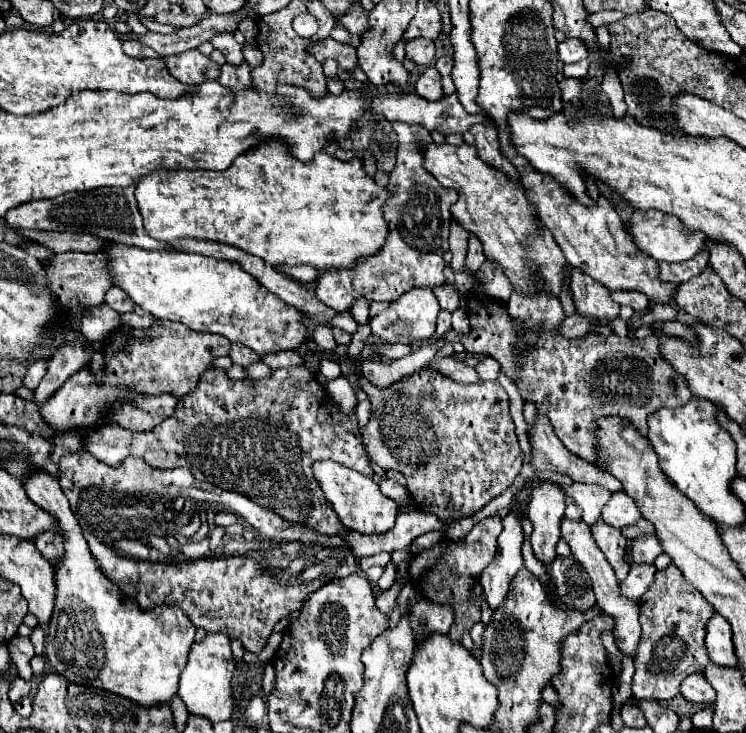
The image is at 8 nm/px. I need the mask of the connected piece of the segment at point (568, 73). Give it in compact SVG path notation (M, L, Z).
M580 60L576 64L564 66L564 78L578 78L578 80L582 80L586 76L586 72L588 72L588 64L590 64L588 60Z

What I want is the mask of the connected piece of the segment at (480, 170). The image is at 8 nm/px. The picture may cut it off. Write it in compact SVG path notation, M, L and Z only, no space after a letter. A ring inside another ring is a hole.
M466 144L426 146L424 166L430 174L436 176L436 180L440 180L444 188L454 188L460 194L458 202L450 208L452 216L468 232L474 232L480 238L484 246L484 254L496 260L504 268L512 286L518 286L526 294L538 288L552 292L556 296L560 294L566 258L560 246L554 242L552 234L538 220L534 206L528 204L522 186L518 186L516 182L510 182L502 172L486 166L478 158L476 148ZM536 224L538 228L542 226L540 234L536 234Z

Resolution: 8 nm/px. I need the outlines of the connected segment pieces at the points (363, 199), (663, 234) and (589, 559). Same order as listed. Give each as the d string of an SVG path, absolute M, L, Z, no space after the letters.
M266 140L264 144L260 144L254 150L248 150L248 154L238 156L232 166L228 170L224 170L224 174L216 174L212 170L172 170L172 172L162 172L156 170L144 178L140 178L140 182L136 184L136 200L138 200L138 210L144 218L144 228L148 230L148 236L168 242L172 244L176 238L198 238L198 240L208 240L208 242L222 242L228 246L236 246L252 256L262 258L268 266L300 266L300 264L310 264L318 270L326 270L326 268L352 268L356 258L360 256L372 256L380 250L380 246L384 244L384 238L388 234L386 230L386 222L382 218L382 204L388 198L388 188L380 188L376 186L376 182L364 172L362 168L362 160L354 158L350 162L340 162L334 156L328 156L324 150L320 150L312 162L304 164L296 158L292 158L288 154L288 148L284 142L278 140Z
M636 210L630 216L628 232L632 234L632 240L636 242L636 248L642 254L648 254L650 258L654 258L658 262L684 262L688 258L694 258L698 254L698 250L704 246L702 232L684 234L684 226L680 224L680 220L676 216L664 214L660 210L646 210L646 212Z
M562 520L562 540L566 540L566 544L572 550L572 556L584 566L584 570L588 572L590 580L592 580L592 588L596 594L596 604L600 606L600 610L608 616L612 616L616 620L616 628L614 628L614 638L616 638L616 646L620 648L622 654L630 654L634 656L638 640L640 640L640 624L638 624L638 604L634 600L628 600L622 596L620 586L618 586L618 578L614 574L614 568L608 564L606 556L600 552L600 548L594 542L594 536L590 532L590 528L580 520Z

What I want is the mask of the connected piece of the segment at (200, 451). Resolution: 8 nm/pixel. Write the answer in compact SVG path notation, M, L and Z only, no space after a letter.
M306 364L272 370L272 374L262 380L250 380L250 378L248 380L230 380L224 376L222 370L210 368L200 376L198 386L178 400L174 416L164 420L154 430L132 432L132 430L126 430L118 424L106 424L100 430L90 432L88 438L84 440L84 444L92 456L96 456L98 460L112 464L112 466L120 466L120 462L128 456L142 458L146 464L150 464L154 468L184 466L194 474L196 480L218 484L224 490L238 492L238 494L250 498L252 502L256 502L268 510L274 510L276 514L280 514L282 518L286 518L290 522L306 522L314 530L320 530L322 534L338 534L342 538L346 536L346 542L352 546L352 550L358 558L380 554L380 552L392 554L396 550L408 548L414 538L418 538L430 530L440 530L440 532L446 530L438 518L434 518L432 514L424 514L420 510L400 514L396 518L394 528L384 534L364 536L358 532L348 532L340 524L340 520L336 518L336 512L324 500L324 494L318 488L318 482L314 480L312 464L316 460L330 458L330 460L338 460L340 464L344 464L348 468L354 468L356 472L360 472L364 476L372 476L374 472L370 468L370 460L368 460L368 456L362 448L360 436L358 436L356 416L344 416L338 410L336 402L316 382L314 374L310 372L310 368Z

